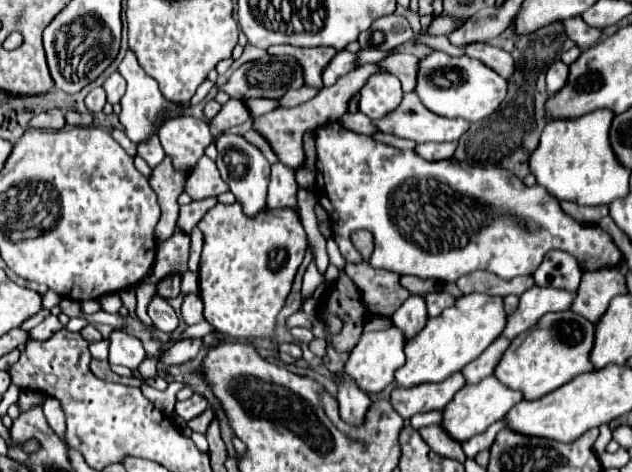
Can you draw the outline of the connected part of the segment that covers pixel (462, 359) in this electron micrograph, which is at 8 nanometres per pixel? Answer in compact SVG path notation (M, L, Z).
M467 294L461 296L455 306L443 310L439 316L429 318L427 324L409 340L405 340L407 362L395 372L399 386L417 386L425 382L443 382L463 366L479 358L489 344L493 344L503 330L505 310L499 296Z

